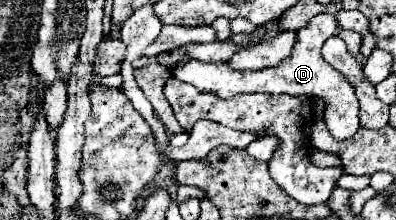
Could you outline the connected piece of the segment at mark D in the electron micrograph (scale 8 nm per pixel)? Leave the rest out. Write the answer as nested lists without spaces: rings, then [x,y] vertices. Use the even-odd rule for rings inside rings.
[[[313,18],[309,20],[309,26],[303,26],[297,30],[297,42],[293,48],[293,54],[285,58],[285,62],[279,62],[275,68],[265,70],[233,70],[227,62],[199,62],[193,60],[177,70],[173,70],[173,76],[193,84],[199,92],[209,92],[219,98],[231,98],[243,92],[263,92],[263,94],[289,94],[289,96],[319,96],[327,102],[329,114],[327,114],[327,128],[337,140],[351,138],[355,130],[359,130],[359,102],[354,88],[350,82],[341,76],[333,66],[325,62],[321,56],[323,46],[323,30],[313,30]]]

